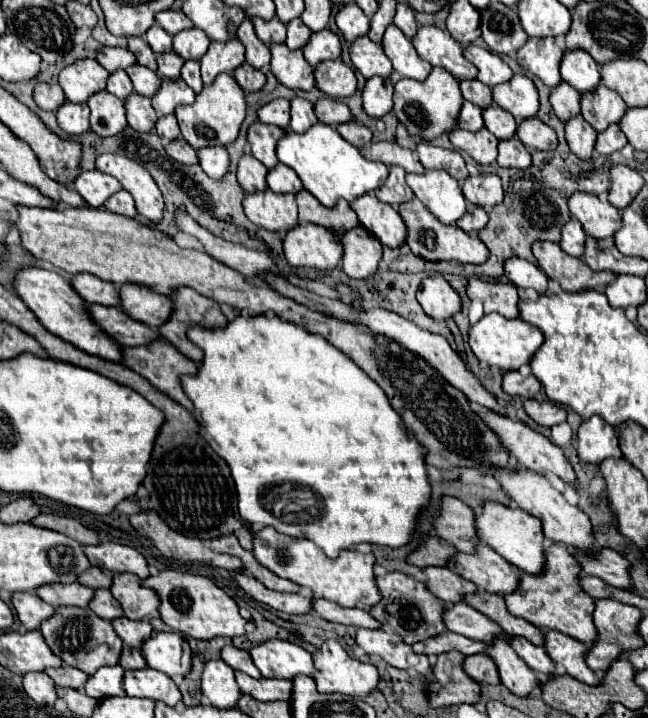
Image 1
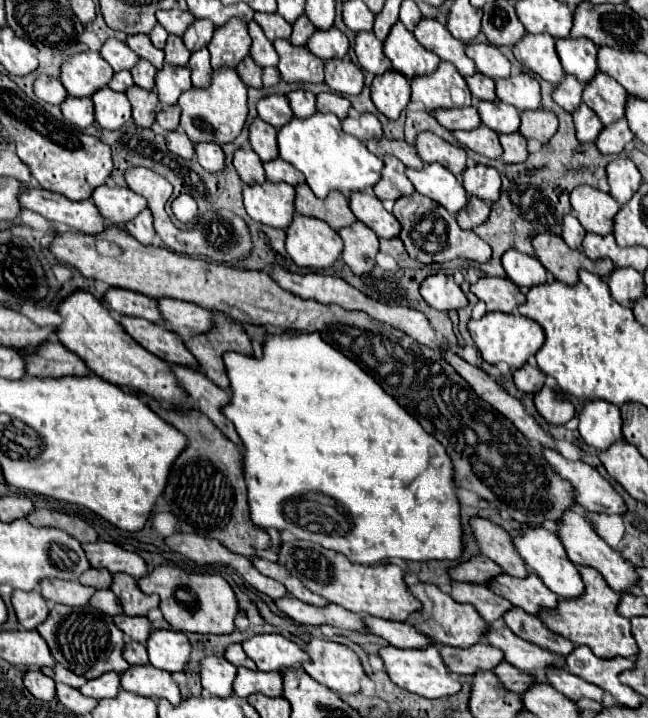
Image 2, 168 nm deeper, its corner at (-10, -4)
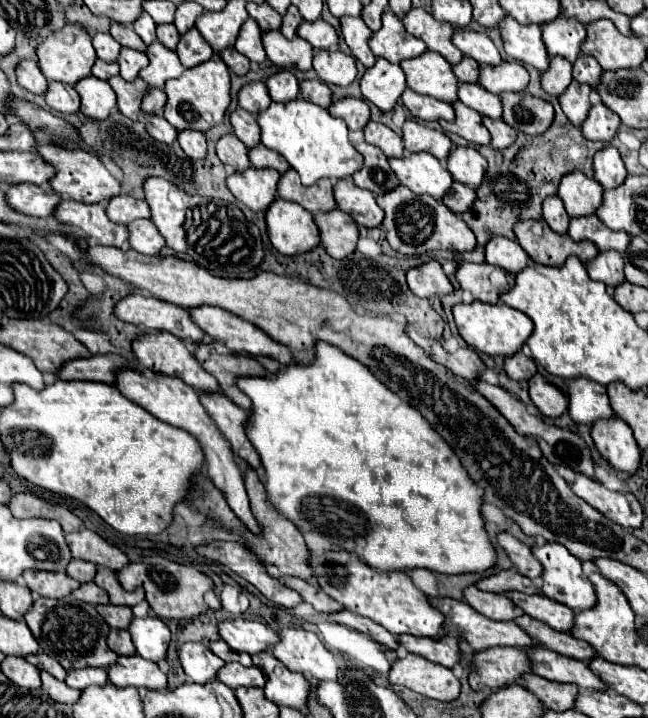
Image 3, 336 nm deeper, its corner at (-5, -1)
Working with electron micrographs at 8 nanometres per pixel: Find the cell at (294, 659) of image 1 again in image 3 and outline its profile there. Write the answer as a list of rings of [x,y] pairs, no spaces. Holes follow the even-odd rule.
[[[245,619],[223,621],[219,625],[219,635],[233,651],[249,653],[251,657],[265,653],[271,645],[279,641],[279,635],[265,623]]]

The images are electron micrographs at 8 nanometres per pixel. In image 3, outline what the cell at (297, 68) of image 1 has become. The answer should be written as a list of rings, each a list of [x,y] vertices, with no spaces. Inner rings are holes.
[[[281,31],[263,33],[263,47],[267,57],[279,69],[299,69],[309,71],[313,61],[313,47],[305,43],[301,37],[293,37],[291,41],[283,37]]]

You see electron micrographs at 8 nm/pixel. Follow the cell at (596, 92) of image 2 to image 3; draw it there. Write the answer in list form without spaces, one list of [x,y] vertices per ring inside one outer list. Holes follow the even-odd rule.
[[[579,55],[579,59],[573,63],[573,79],[577,81],[577,83],[585,83],[585,85],[589,85],[589,87],[599,87],[599,83],[601,83],[601,73],[603,73],[603,69],[599,67],[599,63],[593,59],[593,57],[589,57],[589,55]]]

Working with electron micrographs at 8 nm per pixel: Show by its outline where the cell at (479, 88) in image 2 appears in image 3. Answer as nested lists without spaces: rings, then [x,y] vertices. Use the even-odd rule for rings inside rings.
[[[463,57],[463,61],[453,67],[453,73],[461,83],[477,83],[479,63],[475,63],[475,59],[471,59],[471,57]]]

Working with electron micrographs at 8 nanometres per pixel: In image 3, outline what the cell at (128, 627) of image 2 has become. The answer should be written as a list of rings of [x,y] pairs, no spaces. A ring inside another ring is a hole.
[[[99,605],[97,607],[99,615],[115,629],[127,629],[131,619],[133,619],[133,611],[129,607],[117,607],[117,605]]]

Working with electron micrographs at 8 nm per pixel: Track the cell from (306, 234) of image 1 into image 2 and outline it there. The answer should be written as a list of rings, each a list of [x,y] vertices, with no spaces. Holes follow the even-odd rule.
[[[294,214],[286,226],[286,252],[300,268],[328,268],[340,258],[342,240],[326,222]]]

